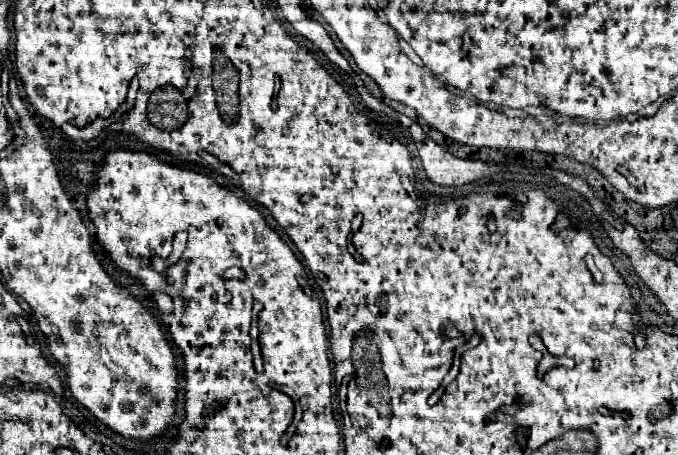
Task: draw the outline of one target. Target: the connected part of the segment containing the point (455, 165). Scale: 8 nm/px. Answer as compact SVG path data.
M417 125L417 151L427 173L427 179L441 187L459 187L491 175L491 165L453 157L447 149L437 145Z

